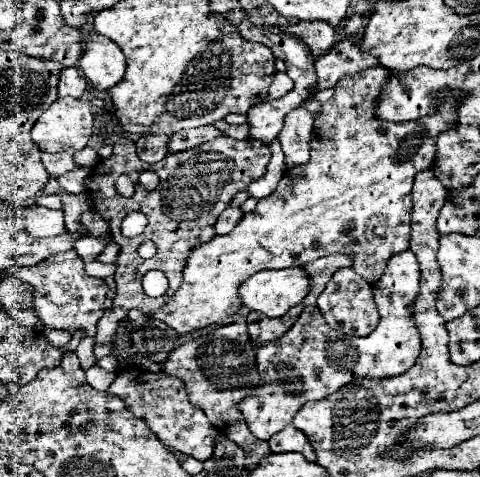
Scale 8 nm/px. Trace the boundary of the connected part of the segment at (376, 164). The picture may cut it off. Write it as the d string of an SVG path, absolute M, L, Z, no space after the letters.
M372 67L372 69L366 69L362 71L360 75L354 75L354 77L342 77L336 87L334 87L334 97L322 105L322 113L316 115L314 119L314 131L312 131L312 153L310 153L310 161L306 165L296 165L292 169L288 169L282 177L282 181L278 183L278 189L260 199L256 209L252 213L246 213L240 223L226 235L216 235L212 241L208 243L202 243L202 245L196 245L188 257L188 263L184 267L184 281L182 285L178 287L178 291L170 297L168 305L164 305L164 309L158 309L152 313L152 317L164 321L168 327L172 327L176 333L188 333L192 329L200 329L200 327L206 327L210 323L224 323L228 315L236 313L240 309L240 299L238 299L238 285L248 279L250 275L254 275L256 271L262 271L262 269L284 269L284 267L292 267L292 265L304 265L308 261L314 261L318 257L324 257L324 255L332 255L332 253L348 253L352 255L352 269L364 277L368 283L374 283L376 277L382 275L384 267L386 267L386 261L394 255L394 253L400 253L400 251L406 251L408 245L410 245L410 211L412 211L412 181L414 181L414 175L422 169L428 169L432 167L434 163L434 153L436 153L436 145L434 141L428 141L428 137L436 137L440 131L444 129L450 129L454 127L456 123L456 113L452 113L454 105L456 105L456 91L444 91L438 95L438 115L434 117L424 117L420 119L420 123L414 123L414 121L408 121L408 123L386 123L386 121L380 121L374 117L374 99L378 97L380 93L380 87L386 83L388 79L388 71L384 67Z

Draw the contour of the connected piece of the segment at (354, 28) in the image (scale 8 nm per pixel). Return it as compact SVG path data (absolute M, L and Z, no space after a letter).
M356 13L346 19L345 25L344 25L344 32L346 36L350 36L354 33L356 33L363 25L363 18L364 15L361 13Z

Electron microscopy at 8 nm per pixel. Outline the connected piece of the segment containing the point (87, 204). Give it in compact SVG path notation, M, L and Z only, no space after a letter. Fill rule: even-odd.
M58 193L60 201L62 201L62 209L64 209L64 221L66 221L66 229L72 231L72 233L84 233L86 231L82 229L80 225L80 213L86 211L86 209L92 209L92 201L86 193L78 193L78 195L72 195L72 193Z

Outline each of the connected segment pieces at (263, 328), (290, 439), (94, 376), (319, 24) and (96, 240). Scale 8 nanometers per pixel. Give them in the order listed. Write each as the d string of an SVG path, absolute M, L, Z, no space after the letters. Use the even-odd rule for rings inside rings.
M310 291L308 297L304 297L304 301L300 301L300 305L296 305L296 309L290 309L284 317L268 319L268 321L254 321L254 317L248 317L248 335L250 335L252 343L254 345L264 345L268 341L274 341L274 339L282 337L292 327L292 323L298 319L302 309L308 307L308 305L316 305L314 291Z
M294 425L284 427L280 433L276 433L276 437L270 437L268 443L270 443L272 453L296 451L296 453L302 453L308 461L316 461L316 453L314 453L308 437L304 437L304 433L300 433L300 429L296 429Z
M94 365L94 367L90 367L88 371L86 371L86 381L88 381L88 385L92 385L96 391L106 391L108 389L108 385L114 381L114 377L116 377L116 373L112 371L104 371L104 369L100 369L98 365Z
M298 21L296 25L288 25L284 31L300 37L308 45L308 49L312 51L314 57L320 57L322 53L326 53L336 41L334 27L324 21L308 21L308 23Z
M84 237L84 239L78 239L76 245L74 245L76 253L82 255L82 259L86 263L94 261L102 253L104 247L106 247L106 239L104 237Z

